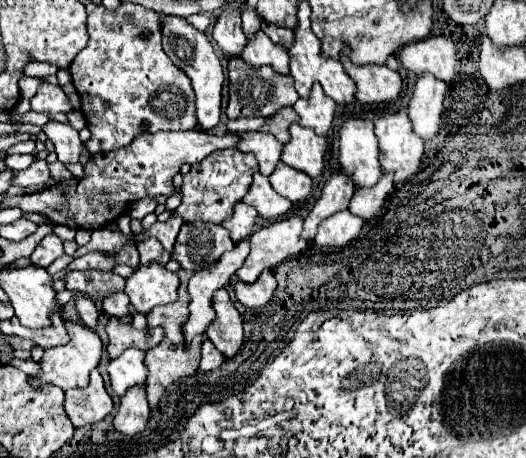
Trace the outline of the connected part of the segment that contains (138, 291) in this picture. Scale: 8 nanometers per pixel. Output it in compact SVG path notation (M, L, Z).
M163 264L137 266L135 274L127 278L125 284L125 294L131 298L131 304L141 314L147 314L155 306L177 302L177 290L177 274L169 272Z

